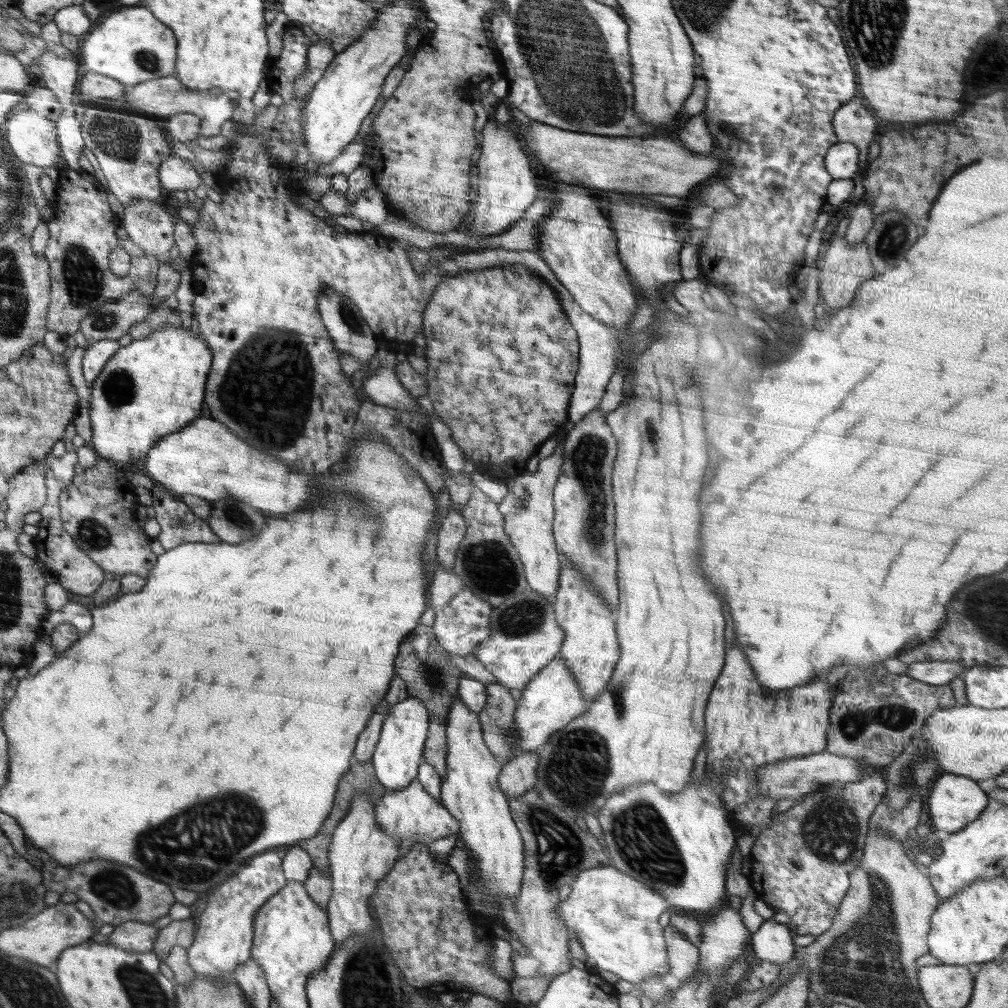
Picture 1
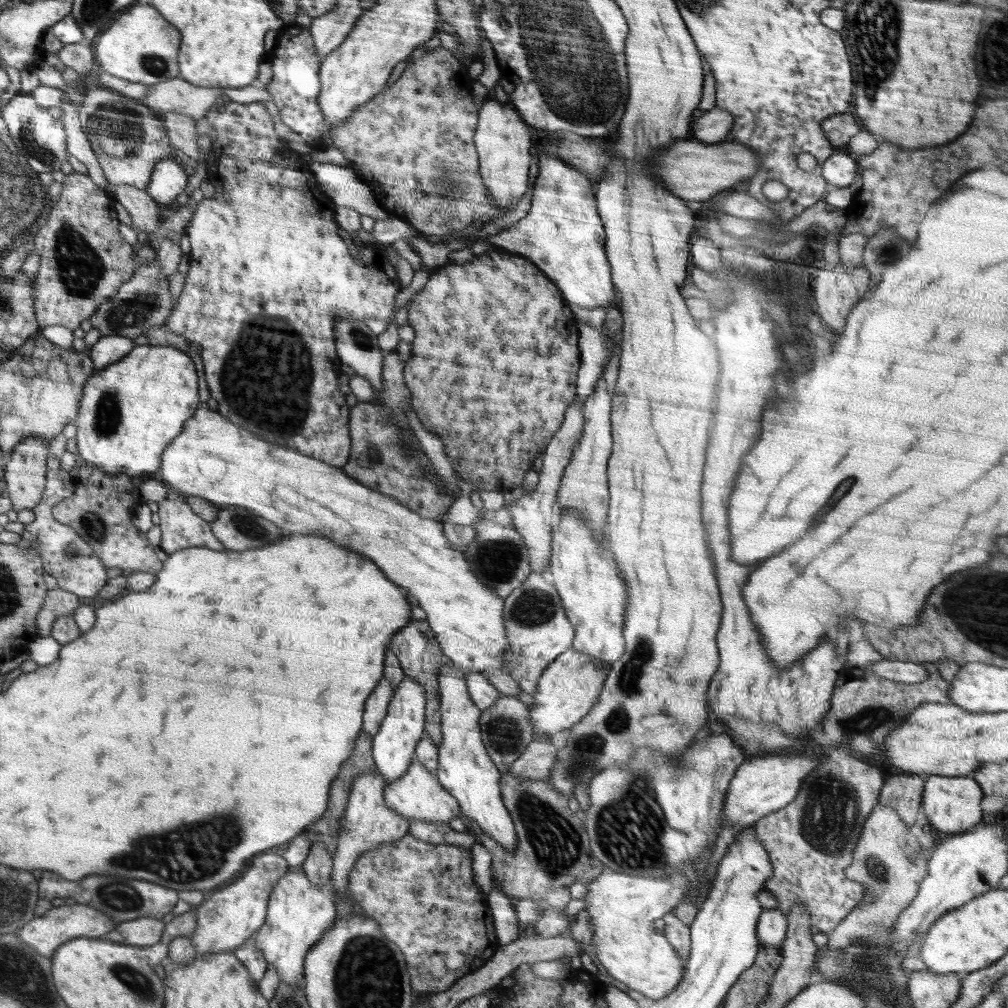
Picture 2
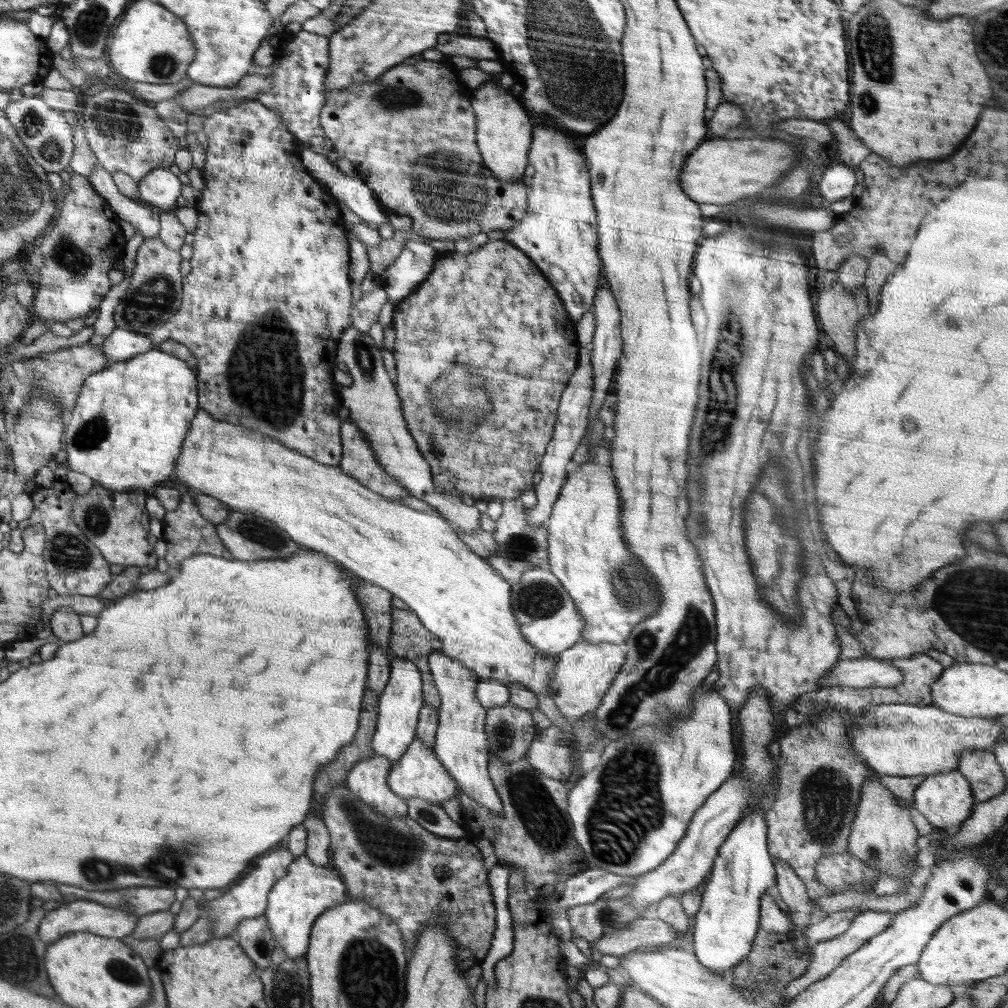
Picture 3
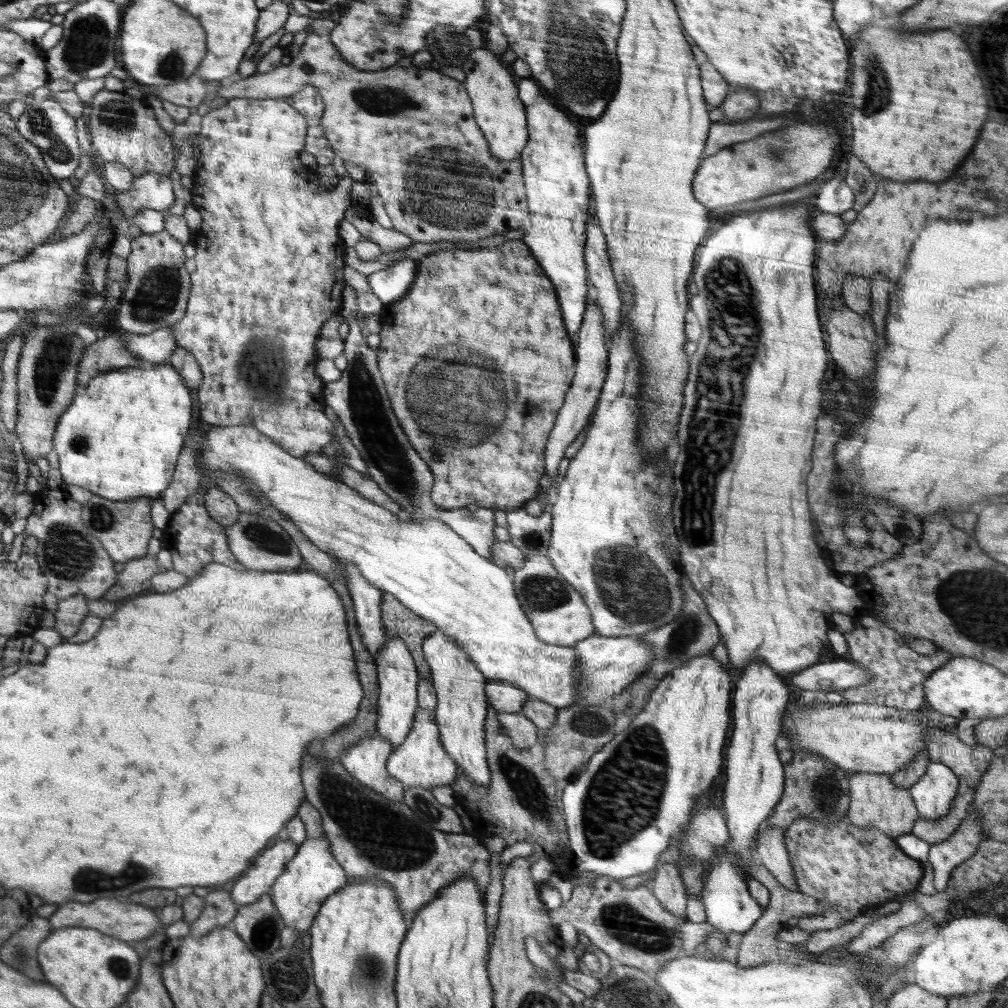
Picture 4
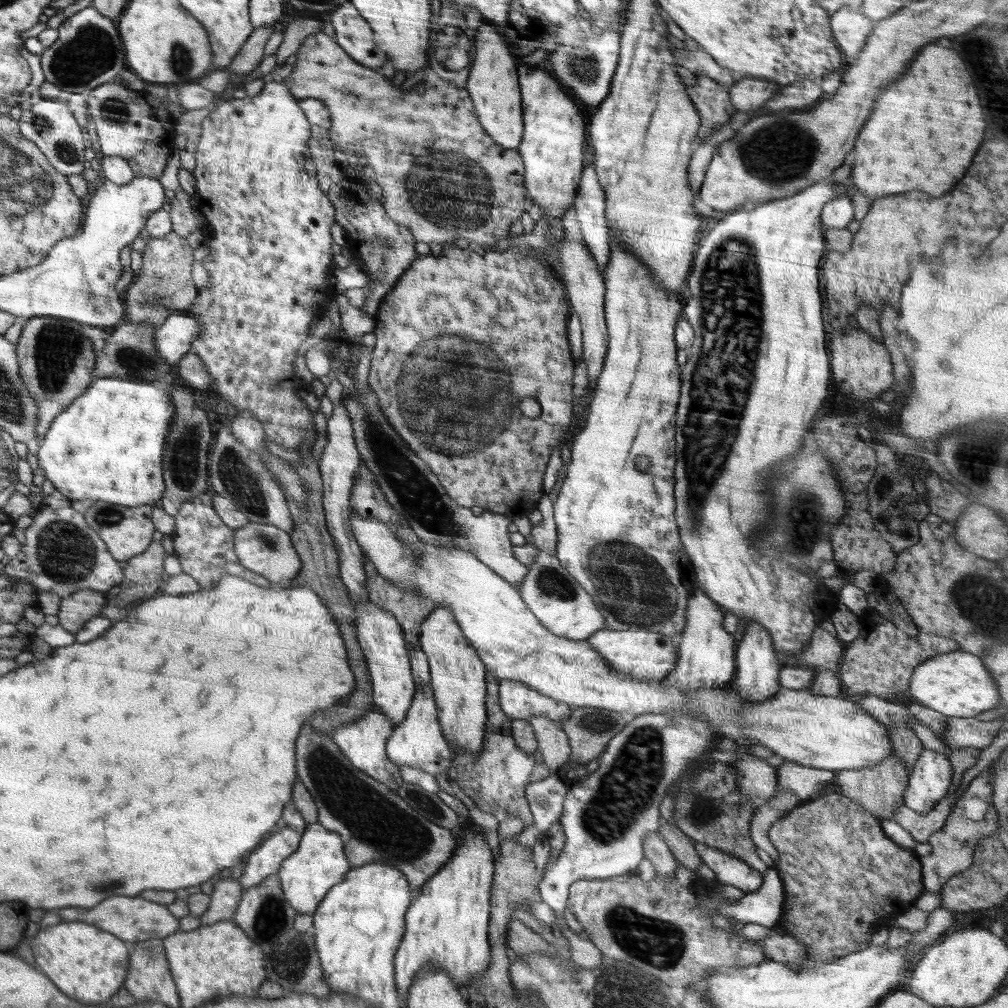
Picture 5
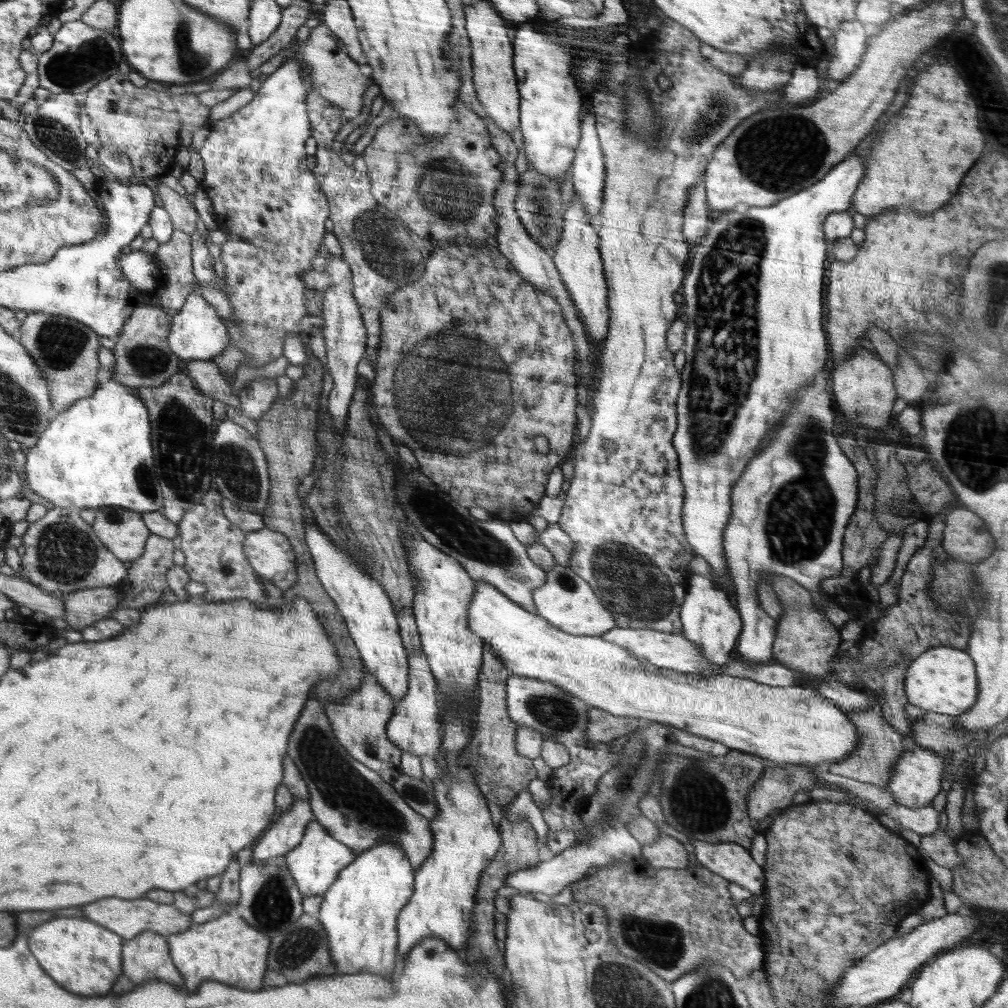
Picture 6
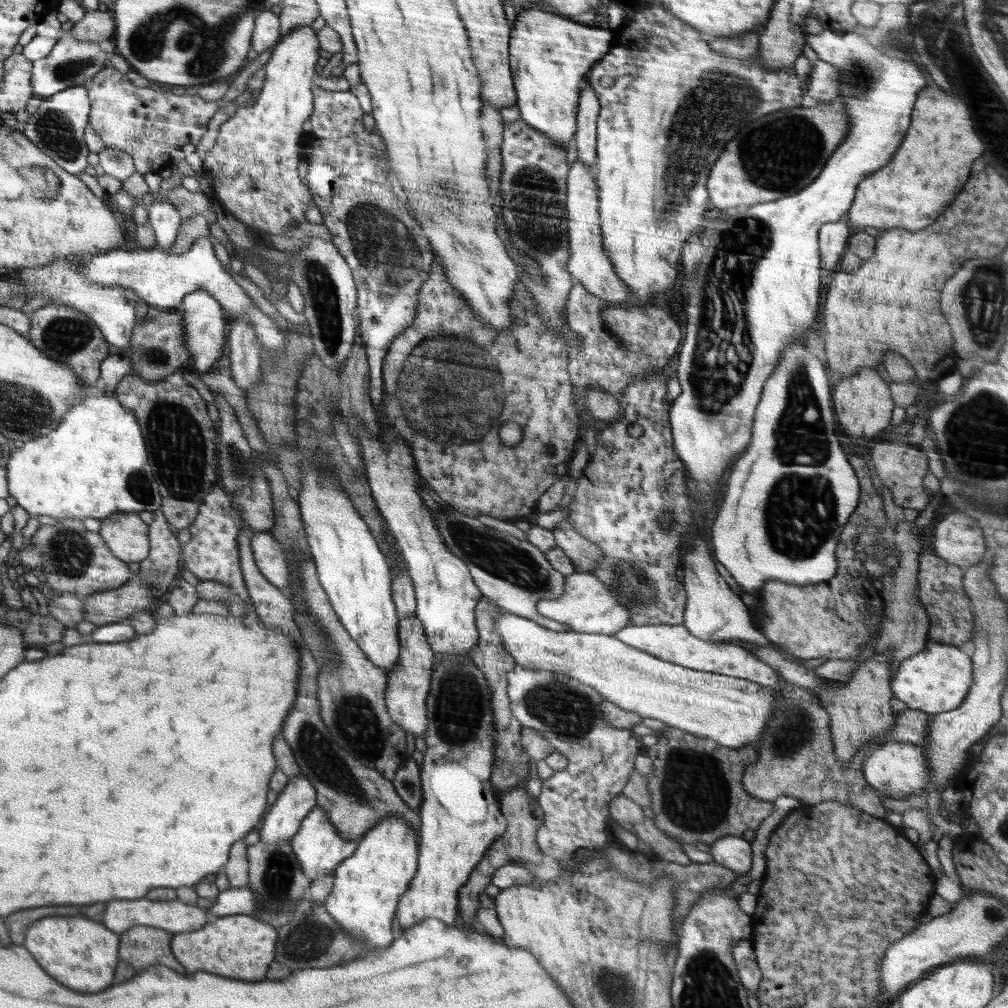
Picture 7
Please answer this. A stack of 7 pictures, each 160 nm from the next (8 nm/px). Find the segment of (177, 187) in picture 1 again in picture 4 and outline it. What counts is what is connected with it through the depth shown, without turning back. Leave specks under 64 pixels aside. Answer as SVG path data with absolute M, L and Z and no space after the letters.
M155 173L136 177L130 190L115 191L111 197L129 222L144 209L165 212L175 201L172 180L169 176Z

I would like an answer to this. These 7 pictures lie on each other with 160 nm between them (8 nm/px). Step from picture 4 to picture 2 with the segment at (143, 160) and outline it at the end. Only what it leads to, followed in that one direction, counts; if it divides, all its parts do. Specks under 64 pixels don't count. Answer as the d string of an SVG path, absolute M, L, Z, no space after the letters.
M94 88L84 95L79 119L106 180L112 186L126 184L138 190L146 190L157 163L170 159L172 154L168 127L164 126L162 120L158 120L151 108L138 104L134 110L124 110L124 102L132 100L126 95L114 94L112 89Z

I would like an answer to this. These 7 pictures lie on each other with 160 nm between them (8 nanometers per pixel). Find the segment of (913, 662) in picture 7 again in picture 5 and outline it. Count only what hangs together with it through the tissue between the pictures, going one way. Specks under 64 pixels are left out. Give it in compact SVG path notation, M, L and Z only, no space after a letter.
M960 649L932 656L916 666L910 677L908 692L916 702L948 717L975 717L980 712L998 707L1000 703L997 684L981 658Z

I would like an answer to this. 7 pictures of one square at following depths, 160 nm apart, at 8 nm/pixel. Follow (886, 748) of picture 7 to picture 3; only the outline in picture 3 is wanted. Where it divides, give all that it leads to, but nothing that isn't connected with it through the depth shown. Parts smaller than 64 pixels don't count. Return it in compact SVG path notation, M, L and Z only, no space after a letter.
M957 770L928 775L916 787L910 803L914 809L925 816L926 822L944 829L950 826L960 826L971 815L976 804L971 784Z

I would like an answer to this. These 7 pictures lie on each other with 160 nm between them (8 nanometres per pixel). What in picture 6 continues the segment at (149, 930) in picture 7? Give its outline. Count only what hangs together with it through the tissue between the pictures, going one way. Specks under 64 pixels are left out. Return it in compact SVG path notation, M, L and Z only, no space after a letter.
M148 931L126 942L126 976L136 984L144 980L166 980L184 986L184 978L176 970L167 937Z

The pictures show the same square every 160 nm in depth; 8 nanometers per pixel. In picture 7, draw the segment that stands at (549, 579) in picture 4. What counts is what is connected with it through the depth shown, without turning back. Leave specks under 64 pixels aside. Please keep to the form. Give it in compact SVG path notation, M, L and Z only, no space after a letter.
M588 572L565 575L565 593L556 600L539 600L537 611L544 617L561 622L572 631L588 634L614 635L629 625L631 612L597 577Z

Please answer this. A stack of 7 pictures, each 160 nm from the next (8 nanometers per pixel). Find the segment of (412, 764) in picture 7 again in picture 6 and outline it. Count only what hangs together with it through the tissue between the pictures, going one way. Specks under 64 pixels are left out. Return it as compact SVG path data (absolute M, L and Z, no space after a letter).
M402 774L391 784L406 804L418 814L432 820L438 812L433 790L418 779Z

